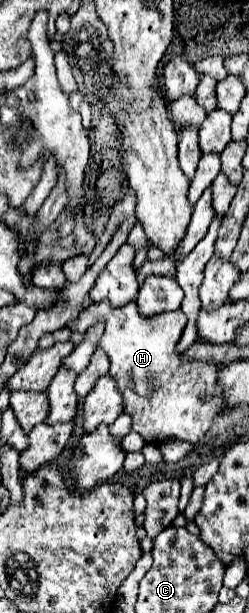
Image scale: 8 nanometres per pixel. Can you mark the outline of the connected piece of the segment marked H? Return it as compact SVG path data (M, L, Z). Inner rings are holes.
M102 301L82 309L70 329L84 333L88 325L94 325L100 319L106 321L106 331L98 347L110 357L110 377L124 395L124 411L132 413L132 431L140 433L150 445L160 445L170 439L188 441L192 445L200 443L226 405L218 385L218 365L186 361L176 353L176 345L186 325L184 313L168 311L156 317L144 317L136 303L114 309L108 301Z

